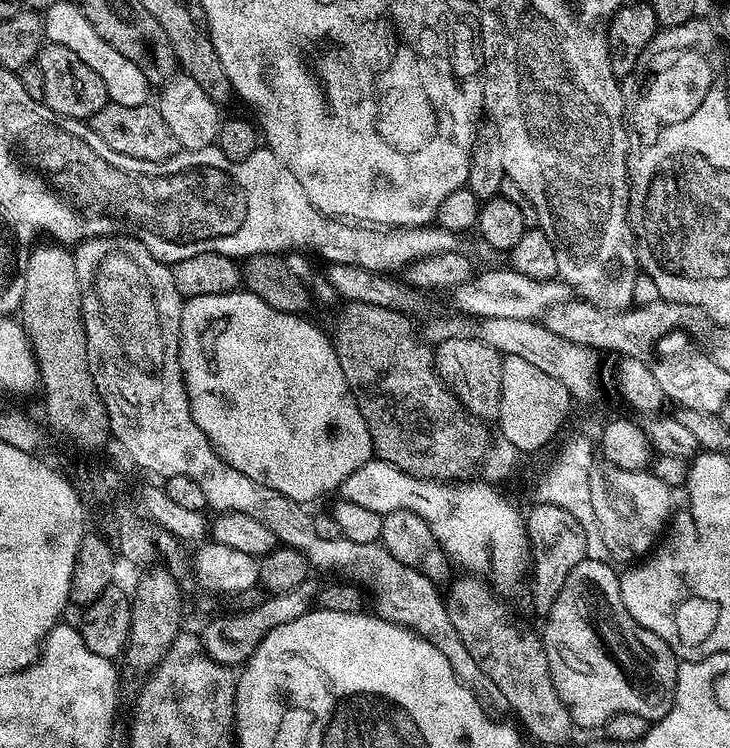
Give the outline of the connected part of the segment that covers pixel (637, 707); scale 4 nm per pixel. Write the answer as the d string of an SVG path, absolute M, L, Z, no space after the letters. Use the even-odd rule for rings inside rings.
M587 558L578 562L543 617L550 678L577 729L599 729L614 714L642 714L655 722L670 711L676 693L678 657L658 634L630 618L622 602L620 577L612 567Z

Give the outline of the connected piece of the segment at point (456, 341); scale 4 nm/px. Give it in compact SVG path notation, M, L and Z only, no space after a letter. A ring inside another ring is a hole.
M472 337L446 338L434 348L434 363L441 382L458 398L464 409L481 422L495 421L500 414L501 359L500 353Z

